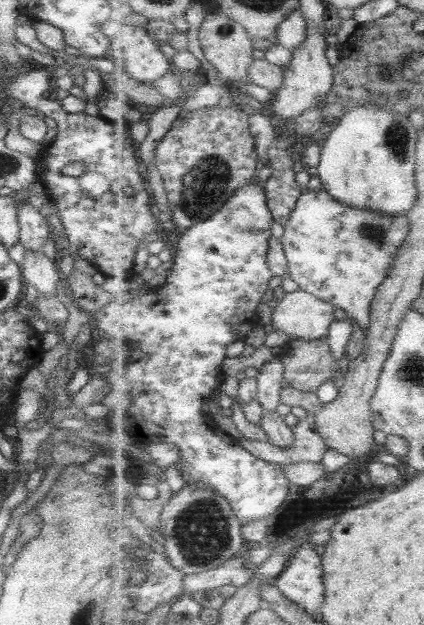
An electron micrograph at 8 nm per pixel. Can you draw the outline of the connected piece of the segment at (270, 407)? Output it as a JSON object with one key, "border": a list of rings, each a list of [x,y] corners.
{"border":[[[281,353],[275,355],[274,359],[266,363],[257,371],[259,392],[256,400],[263,405],[265,411],[275,411],[281,404],[281,390],[283,386],[285,365]]]}

